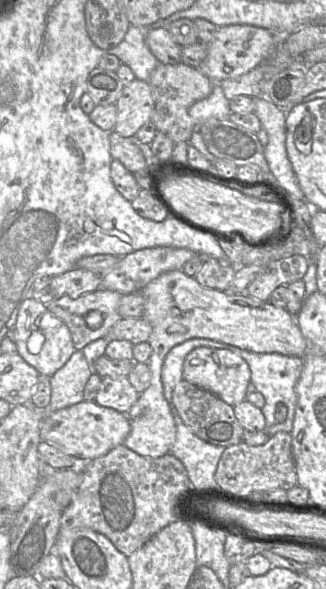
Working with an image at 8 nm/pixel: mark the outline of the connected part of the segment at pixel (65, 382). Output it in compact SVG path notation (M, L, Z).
M108 337L100 338L72 354L50 377L51 400L42 411L53 412L84 401L84 387L94 372L95 361L105 354L108 343Z

